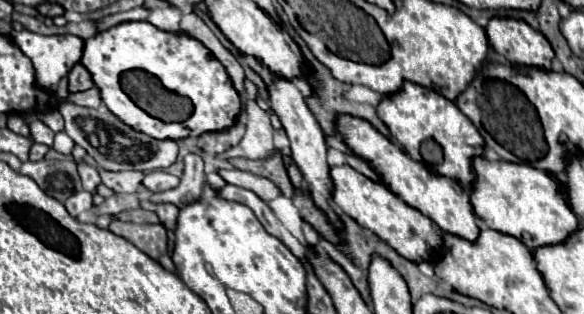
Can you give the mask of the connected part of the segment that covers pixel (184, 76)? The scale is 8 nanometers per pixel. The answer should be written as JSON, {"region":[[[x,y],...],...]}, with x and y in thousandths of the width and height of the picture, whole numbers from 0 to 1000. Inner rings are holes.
{"region":[[[211,70],[180,102],[166,102],[159,121],[146,127],[139,197],[156,229],[159,261],[170,274],[180,338],[214,395],[262,439],[310,446],[320,433],[337,439],[351,420],[378,420],[399,401],[413,363],[409,293],[399,280],[399,261],[378,197],[372,197],[372,185],[365,185],[351,146],[317,108],[276,102],[255,70]],[[217,223],[255,229],[269,242],[283,280],[293,280],[293,293],[320,306],[330,325],[327,376],[307,395],[289,395],[255,369],[207,287],[204,255]]]}

